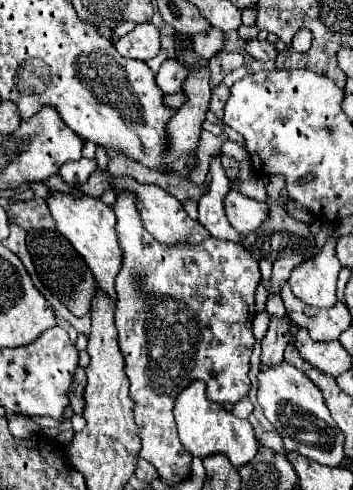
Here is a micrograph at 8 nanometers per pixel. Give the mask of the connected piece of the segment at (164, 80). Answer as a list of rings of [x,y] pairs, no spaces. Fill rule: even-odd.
[[[167,59],[163,61],[159,73],[157,73],[157,87],[167,95],[167,93],[177,93],[181,91],[181,83],[185,81],[185,71],[187,67],[179,65],[179,61],[175,59]]]

